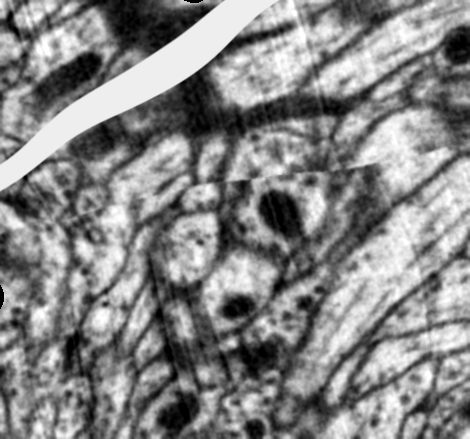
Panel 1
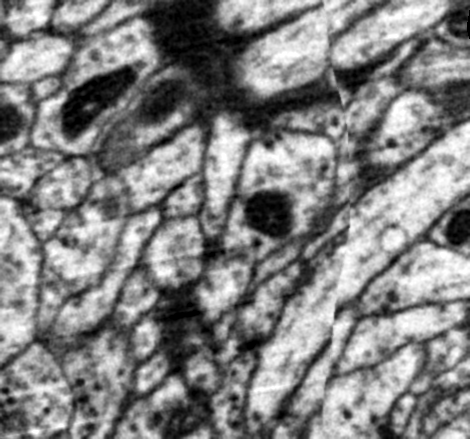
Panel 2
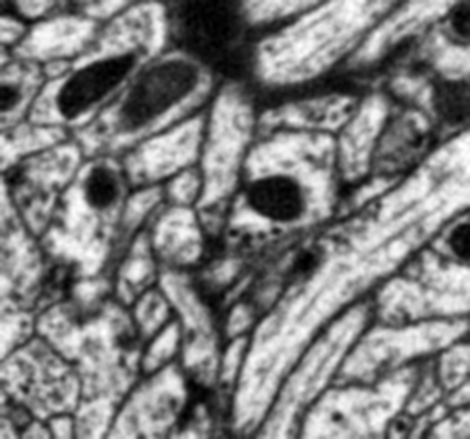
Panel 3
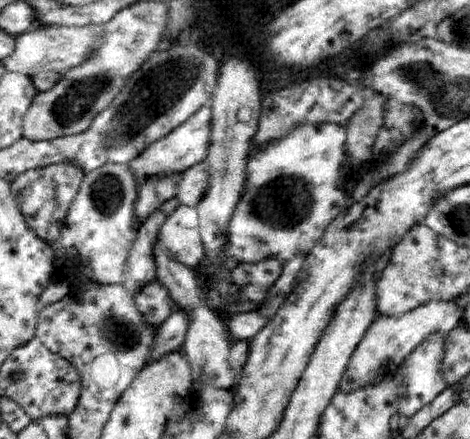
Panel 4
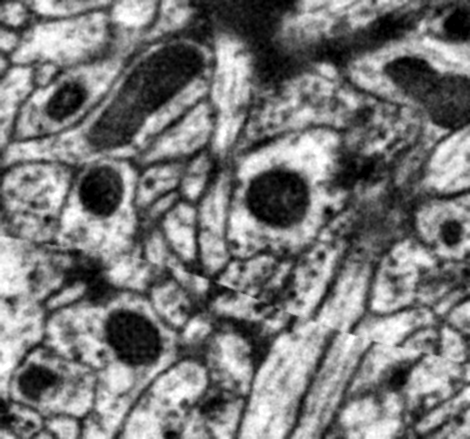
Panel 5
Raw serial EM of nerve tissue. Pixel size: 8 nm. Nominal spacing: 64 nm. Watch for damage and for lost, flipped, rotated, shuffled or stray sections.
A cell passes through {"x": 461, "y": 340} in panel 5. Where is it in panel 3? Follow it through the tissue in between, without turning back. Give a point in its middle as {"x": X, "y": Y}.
{"x": 455, "y": 365}

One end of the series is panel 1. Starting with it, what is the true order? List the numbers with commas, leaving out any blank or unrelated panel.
1, 2, 3, 4, 5

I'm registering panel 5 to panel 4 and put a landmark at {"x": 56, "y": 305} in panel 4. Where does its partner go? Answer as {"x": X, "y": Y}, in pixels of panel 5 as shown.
{"x": 68, "y": 310}

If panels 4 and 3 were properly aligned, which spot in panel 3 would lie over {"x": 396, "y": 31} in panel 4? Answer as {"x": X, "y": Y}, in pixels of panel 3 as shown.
{"x": 403, "y": 24}

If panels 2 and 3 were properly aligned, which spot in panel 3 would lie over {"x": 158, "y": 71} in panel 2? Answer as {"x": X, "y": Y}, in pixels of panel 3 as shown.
{"x": 159, "y": 59}

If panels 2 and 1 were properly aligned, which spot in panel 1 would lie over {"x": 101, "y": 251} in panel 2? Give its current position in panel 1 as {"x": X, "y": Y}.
{"x": 126, "y": 243}

